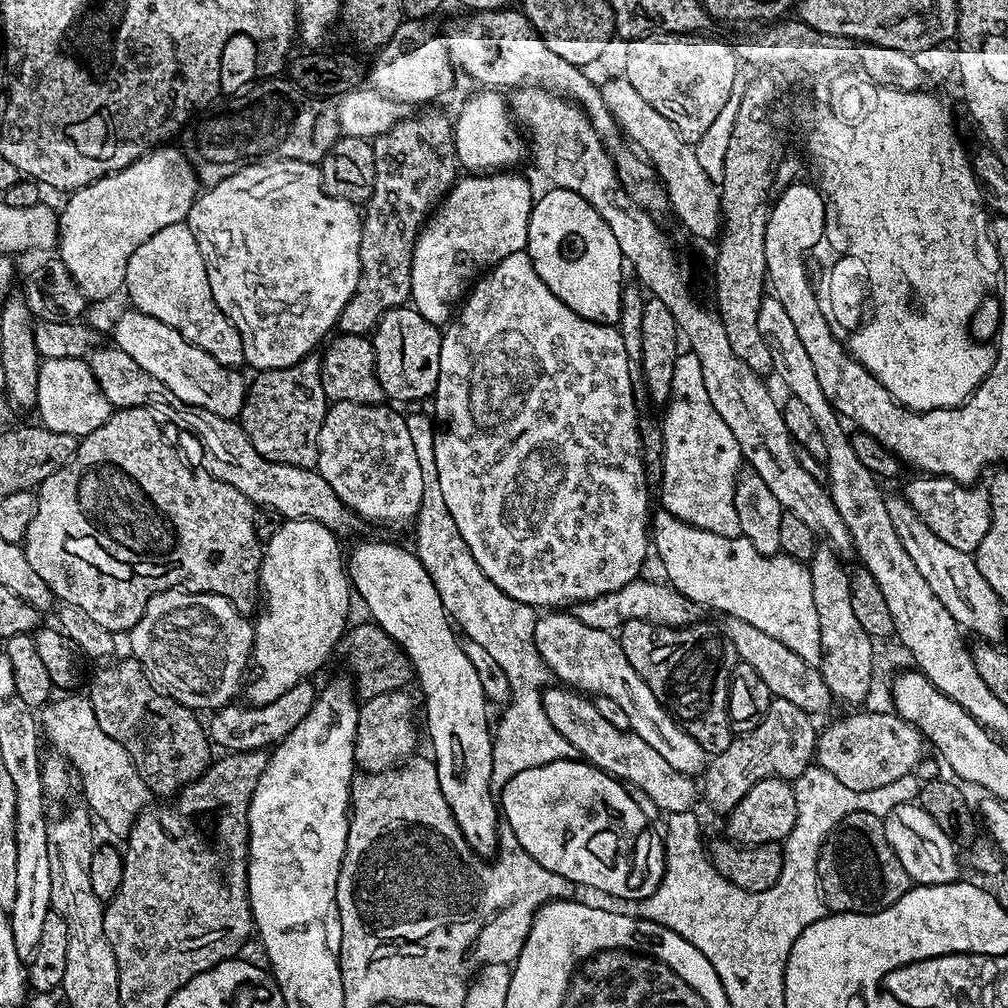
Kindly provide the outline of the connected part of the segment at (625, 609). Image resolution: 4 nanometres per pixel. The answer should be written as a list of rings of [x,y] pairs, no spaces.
[[[644,579],[631,580],[629,584],[622,586],[622,590],[575,605],[574,614],[578,622],[586,622],[586,626],[594,626],[603,632],[612,632],[627,620],[648,620],[652,624],[664,624],[667,628],[686,628],[701,619],[700,605],[683,596],[677,588],[667,582],[655,584],[652,580]]]

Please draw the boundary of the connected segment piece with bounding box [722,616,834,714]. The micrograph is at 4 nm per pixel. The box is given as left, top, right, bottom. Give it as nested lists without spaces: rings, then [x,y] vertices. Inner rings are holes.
[[[733,616],[727,617],[723,622],[725,624],[722,624],[722,631],[734,646],[739,663],[754,666],[755,672],[761,676],[762,682],[766,682],[775,699],[794,702],[794,706],[806,710],[809,714],[824,712],[834,704],[833,694],[826,686],[817,665],[807,664],[802,658],[798,658],[798,654],[782,646],[782,642],[770,638],[770,634],[758,630],[758,626],[750,626],[750,622]]]

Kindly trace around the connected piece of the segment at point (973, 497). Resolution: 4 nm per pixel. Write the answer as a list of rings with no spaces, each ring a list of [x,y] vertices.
[[[920,474],[902,489],[904,500],[914,508],[914,514],[934,532],[942,542],[963,552],[975,553],[976,547],[990,530],[992,503],[983,487],[959,484],[945,476]]]

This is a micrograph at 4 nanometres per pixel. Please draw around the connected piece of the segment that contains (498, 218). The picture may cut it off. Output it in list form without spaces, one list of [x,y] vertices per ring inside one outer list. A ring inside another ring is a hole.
[[[501,170],[491,174],[461,175],[421,229],[412,251],[410,300],[418,314],[426,318],[426,322],[437,326],[447,325],[453,319],[458,305],[467,297],[470,285],[477,277],[495,268],[498,262],[502,262],[502,258],[510,258],[510,254],[518,254],[527,249],[528,223],[534,195],[532,196],[532,188],[528,185],[527,178],[515,176],[516,174],[512,170]]]

